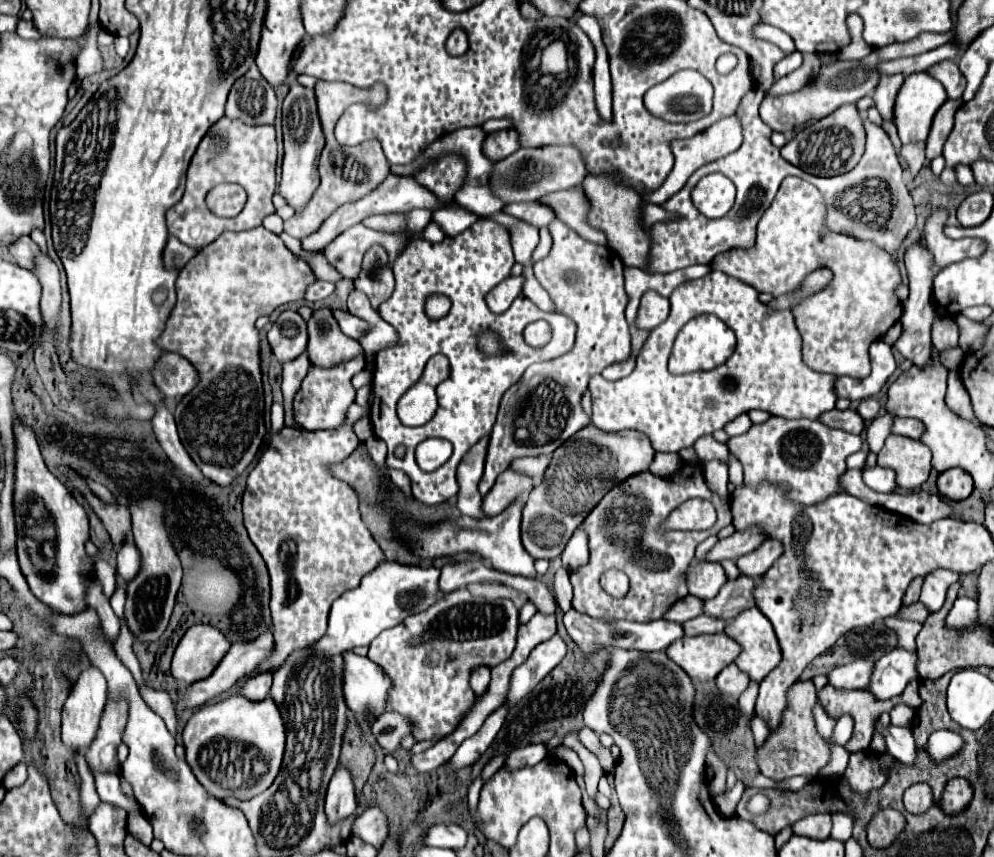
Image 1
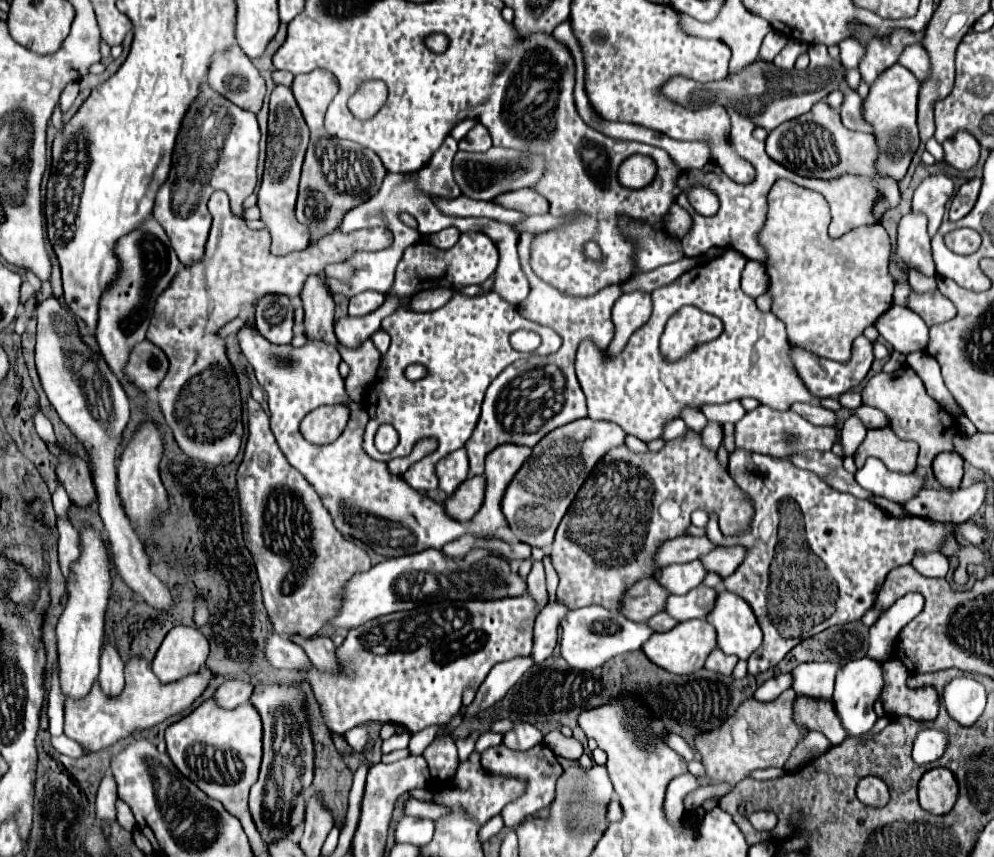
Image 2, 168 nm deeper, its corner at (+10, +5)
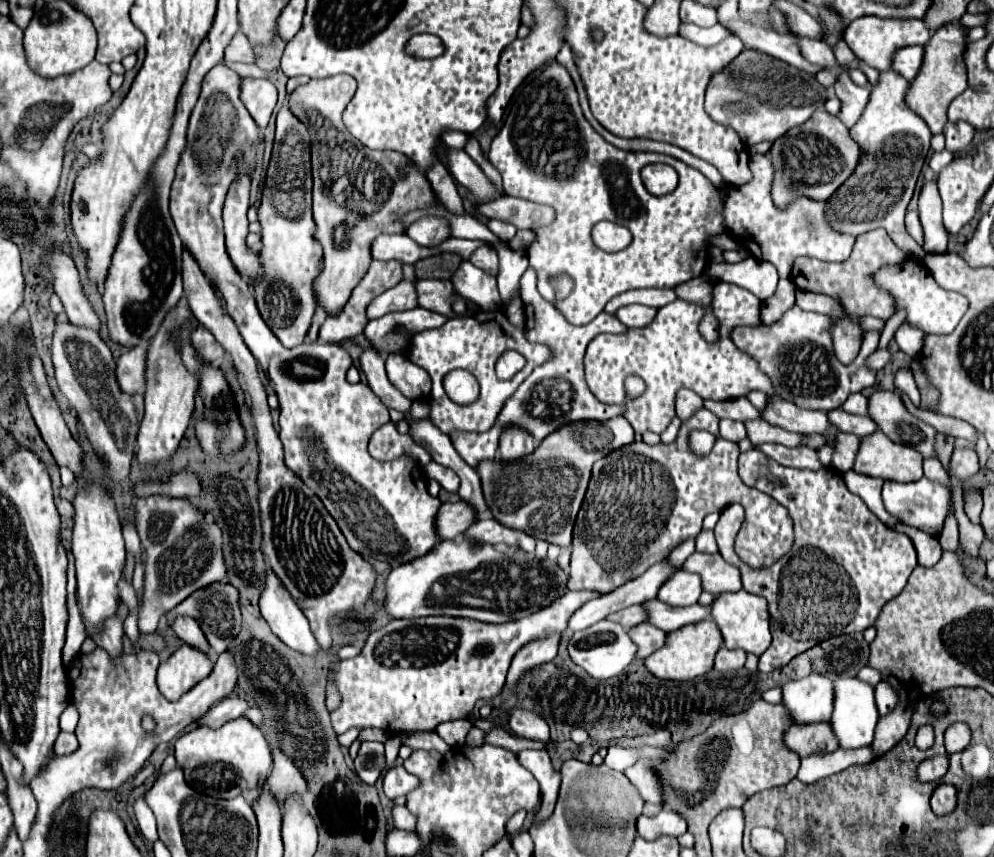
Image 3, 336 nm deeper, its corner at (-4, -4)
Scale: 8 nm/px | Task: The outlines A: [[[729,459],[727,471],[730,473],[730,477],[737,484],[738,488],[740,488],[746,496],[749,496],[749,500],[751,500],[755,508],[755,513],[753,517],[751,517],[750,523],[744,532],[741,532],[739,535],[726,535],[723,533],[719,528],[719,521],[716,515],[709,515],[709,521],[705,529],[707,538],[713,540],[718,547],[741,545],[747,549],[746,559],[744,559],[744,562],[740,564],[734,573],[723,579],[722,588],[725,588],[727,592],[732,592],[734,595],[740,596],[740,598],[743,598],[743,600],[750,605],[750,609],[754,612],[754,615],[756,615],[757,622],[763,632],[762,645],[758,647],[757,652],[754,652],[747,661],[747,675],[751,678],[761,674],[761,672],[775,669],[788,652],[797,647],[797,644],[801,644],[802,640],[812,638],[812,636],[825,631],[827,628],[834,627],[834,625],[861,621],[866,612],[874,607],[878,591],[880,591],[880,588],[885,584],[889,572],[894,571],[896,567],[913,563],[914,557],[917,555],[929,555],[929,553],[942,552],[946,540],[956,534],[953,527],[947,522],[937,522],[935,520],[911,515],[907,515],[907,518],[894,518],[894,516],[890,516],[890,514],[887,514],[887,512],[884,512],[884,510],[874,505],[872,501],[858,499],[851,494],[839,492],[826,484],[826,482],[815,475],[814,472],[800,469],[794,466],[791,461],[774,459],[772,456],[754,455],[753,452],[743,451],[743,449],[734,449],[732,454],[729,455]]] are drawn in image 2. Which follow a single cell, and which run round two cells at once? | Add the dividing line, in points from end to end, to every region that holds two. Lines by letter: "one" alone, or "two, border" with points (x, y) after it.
A: one

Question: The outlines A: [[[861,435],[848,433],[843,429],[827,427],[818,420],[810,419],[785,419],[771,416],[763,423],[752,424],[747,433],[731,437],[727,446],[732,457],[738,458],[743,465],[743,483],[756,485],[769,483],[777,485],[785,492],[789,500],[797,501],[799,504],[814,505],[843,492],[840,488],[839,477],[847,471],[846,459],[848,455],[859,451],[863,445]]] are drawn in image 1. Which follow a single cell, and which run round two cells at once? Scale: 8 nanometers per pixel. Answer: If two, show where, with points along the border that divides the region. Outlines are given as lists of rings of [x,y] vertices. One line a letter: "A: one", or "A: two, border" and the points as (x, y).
A: one

